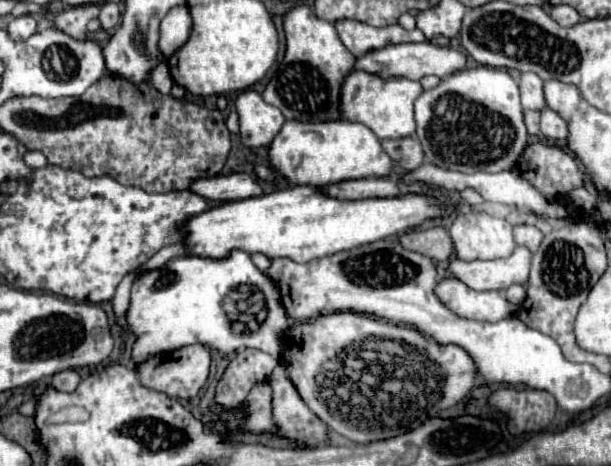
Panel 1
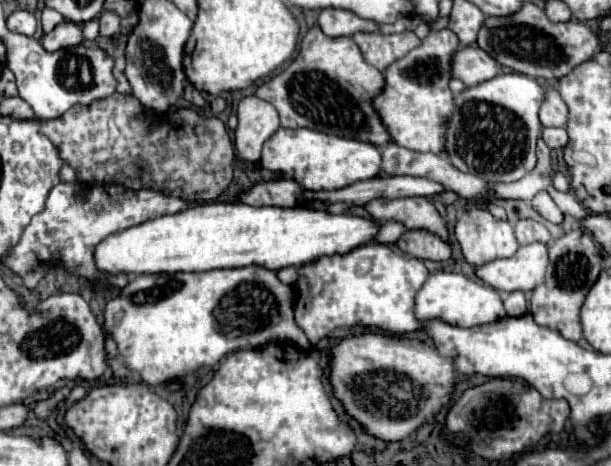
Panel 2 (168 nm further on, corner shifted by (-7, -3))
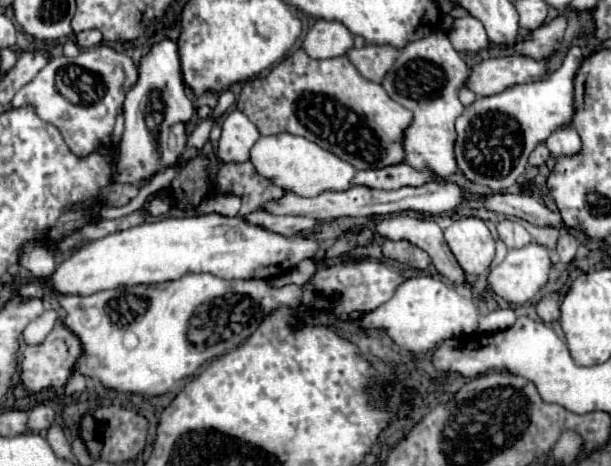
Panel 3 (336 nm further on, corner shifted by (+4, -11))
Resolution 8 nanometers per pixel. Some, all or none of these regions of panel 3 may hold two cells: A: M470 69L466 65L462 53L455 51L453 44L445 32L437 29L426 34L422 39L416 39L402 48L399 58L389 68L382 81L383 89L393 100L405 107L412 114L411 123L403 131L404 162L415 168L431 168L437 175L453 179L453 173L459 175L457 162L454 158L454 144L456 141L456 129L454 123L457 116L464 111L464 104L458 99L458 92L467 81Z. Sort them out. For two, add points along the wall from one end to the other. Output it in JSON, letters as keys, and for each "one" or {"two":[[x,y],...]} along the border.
{"A":"one"}

